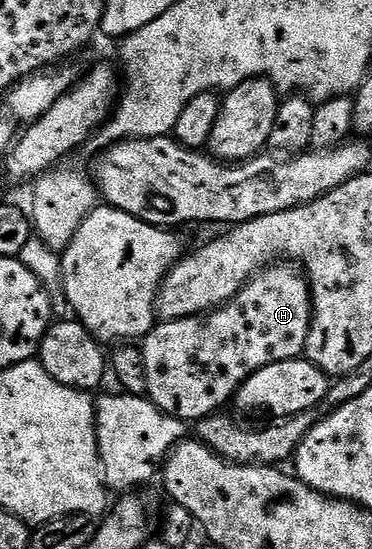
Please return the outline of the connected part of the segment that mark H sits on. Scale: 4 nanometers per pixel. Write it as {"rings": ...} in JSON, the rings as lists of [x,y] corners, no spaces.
{"rings":[[[278,261],[273,265],[267,265],[262,268],[258,274],[254,275],[238,290],[238,295],[231,299],[229,303],[225,303],[223,307],[219,307],[196,319],[177,319],[171,323],[165,321],[159,322],[150,331],[150,334],[141,340],[140,350],[142,353],[142,364],[144,365],[144,373],[146,374],[146,395],[151,403],[157,405],[164,414],[172,419],[181,419],[183,421],[197,421],[215,414],[226,402],[233,400],[237,396],[238,388],[242,386],[244,380],[249,375],[255,375],[260,369],[264,369],[273,363],[280,361],[288,361],[289,359],[297,359],[305,352],[306,338],[310,332],[310,320],[312,318],[312,304],[310,301],[310,284],[306,278],[306,272],[301,266],[295,265],[290,261]]]}

